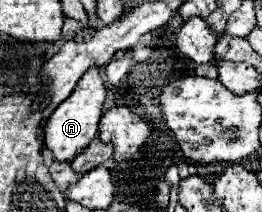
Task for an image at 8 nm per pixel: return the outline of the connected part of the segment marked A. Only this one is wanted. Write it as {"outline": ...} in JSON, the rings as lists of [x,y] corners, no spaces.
{"outline":[[[90,66],[76,84],[74,92],[50,114],[44,126],[44,146],[52,150],[56,160],[60,162],[72,160],[90,144],[92,138],[98,136],[98,120],[102,116],[104,98],[106,98],[106,86],[102,80],[102,70],[98,66]]]}

